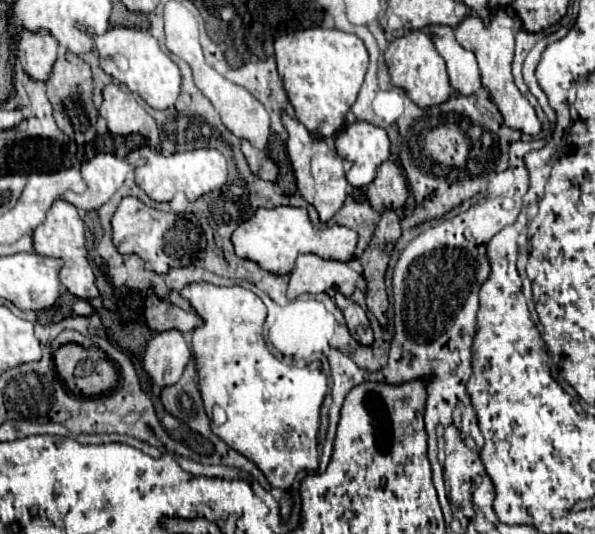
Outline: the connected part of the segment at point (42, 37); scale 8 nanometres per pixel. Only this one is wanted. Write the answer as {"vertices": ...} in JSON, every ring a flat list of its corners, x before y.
{"vertices":[[23,32,19,40,17,58,23,70,33,78,45,82,51,74,51,68,59,56,59,44,49,32]]}

